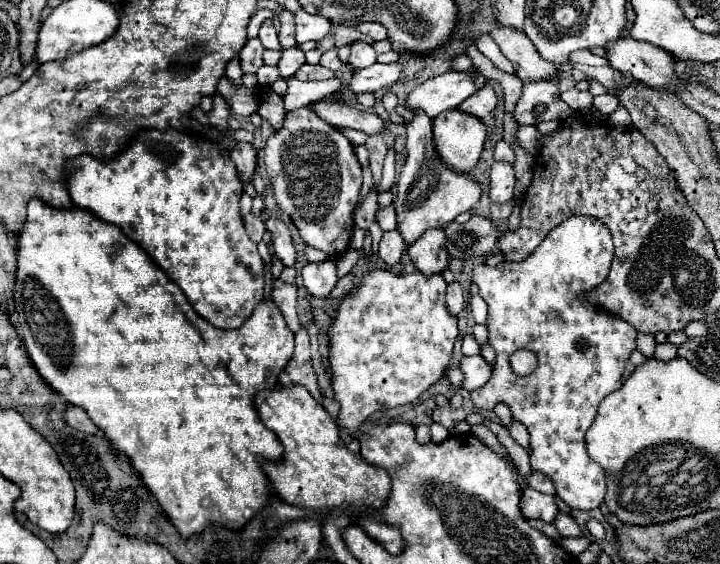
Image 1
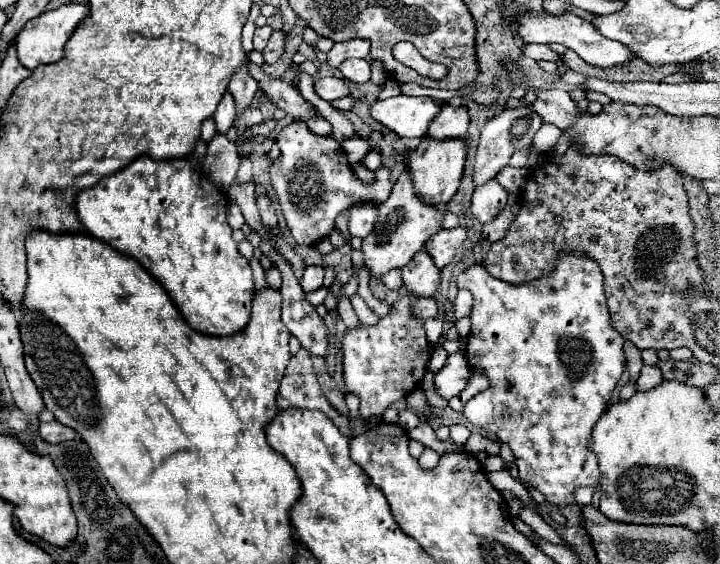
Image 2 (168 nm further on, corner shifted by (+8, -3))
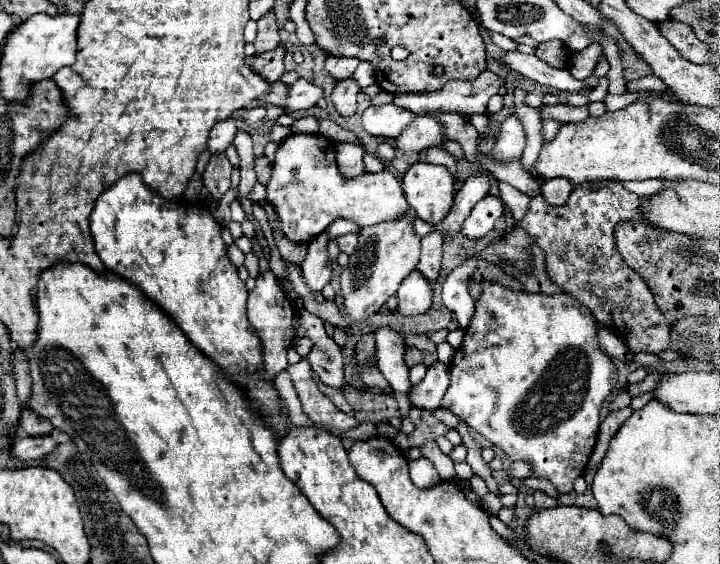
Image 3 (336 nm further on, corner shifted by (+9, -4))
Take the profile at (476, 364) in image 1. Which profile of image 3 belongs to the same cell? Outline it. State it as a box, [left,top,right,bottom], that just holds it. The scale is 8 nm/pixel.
[410,363,450,411]

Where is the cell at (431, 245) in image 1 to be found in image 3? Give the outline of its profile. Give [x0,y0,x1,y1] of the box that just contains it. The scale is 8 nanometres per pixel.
[396,271,432,317]

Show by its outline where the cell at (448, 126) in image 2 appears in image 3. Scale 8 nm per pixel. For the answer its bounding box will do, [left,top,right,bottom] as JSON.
[396,115,444,153]

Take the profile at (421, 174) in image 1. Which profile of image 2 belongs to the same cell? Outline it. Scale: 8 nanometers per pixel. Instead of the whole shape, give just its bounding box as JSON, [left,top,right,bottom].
[361,170,445,278]

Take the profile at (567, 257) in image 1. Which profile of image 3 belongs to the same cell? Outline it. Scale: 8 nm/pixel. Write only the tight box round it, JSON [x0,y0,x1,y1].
[440,281,618,493]

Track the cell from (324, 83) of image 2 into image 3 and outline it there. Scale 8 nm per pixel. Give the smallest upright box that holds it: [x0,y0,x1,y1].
[282,79,322,113]

